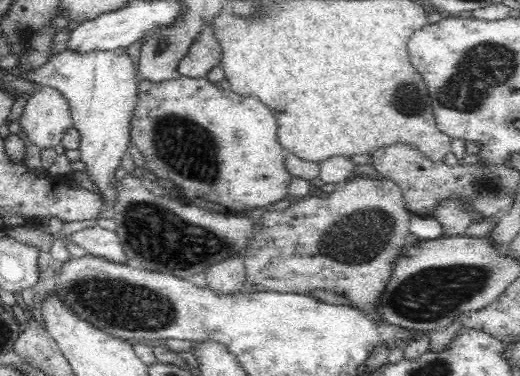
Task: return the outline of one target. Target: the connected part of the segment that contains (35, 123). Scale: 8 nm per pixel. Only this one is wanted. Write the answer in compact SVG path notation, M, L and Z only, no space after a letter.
M37 85L19 120L30 142L40 149L61 144L67 129L74 126L70 102L54 85Z

